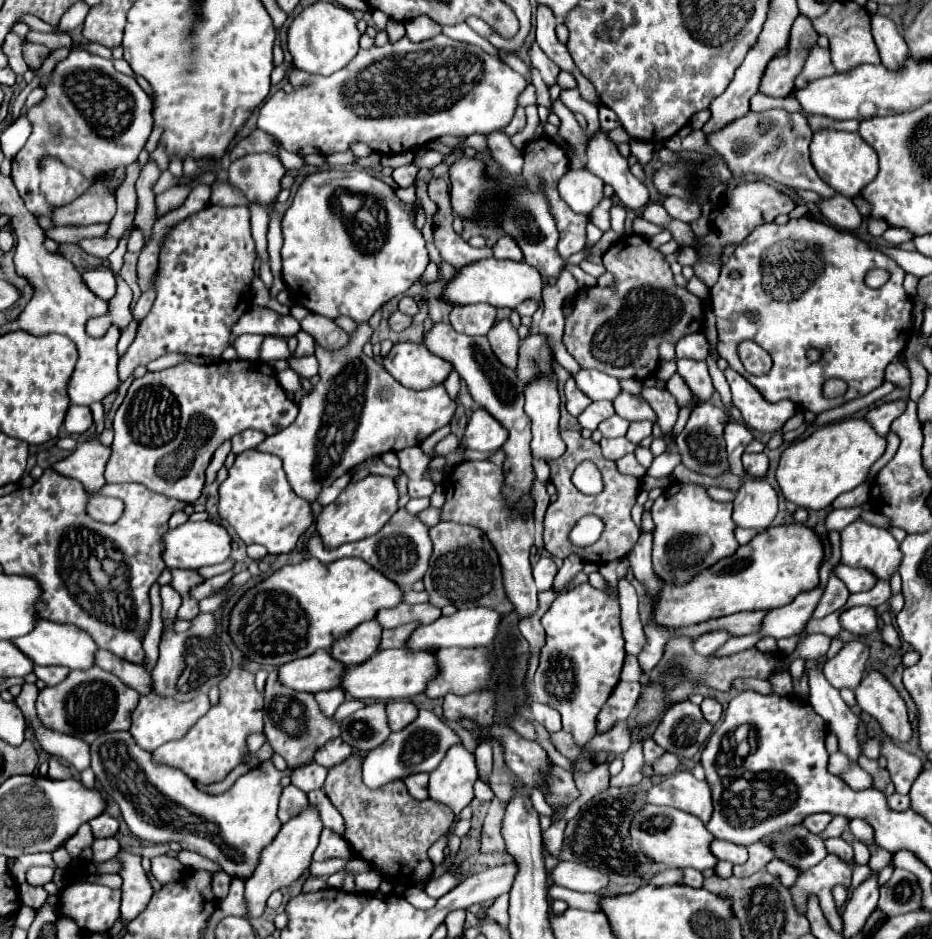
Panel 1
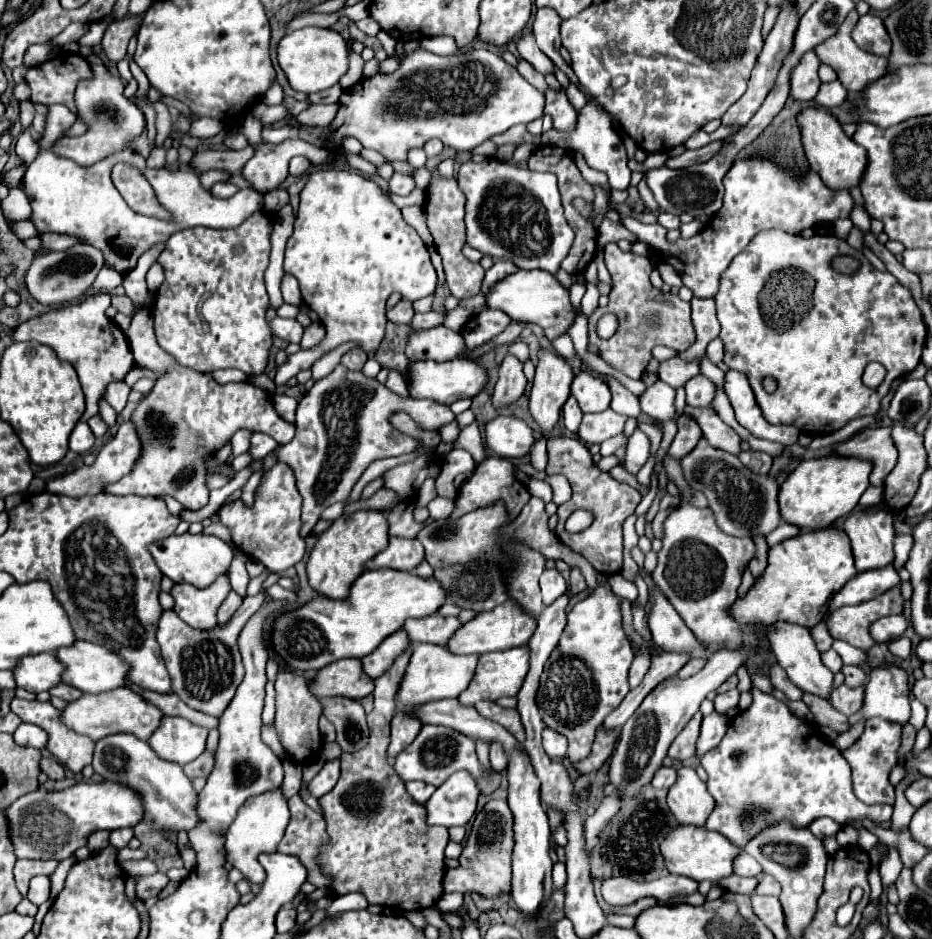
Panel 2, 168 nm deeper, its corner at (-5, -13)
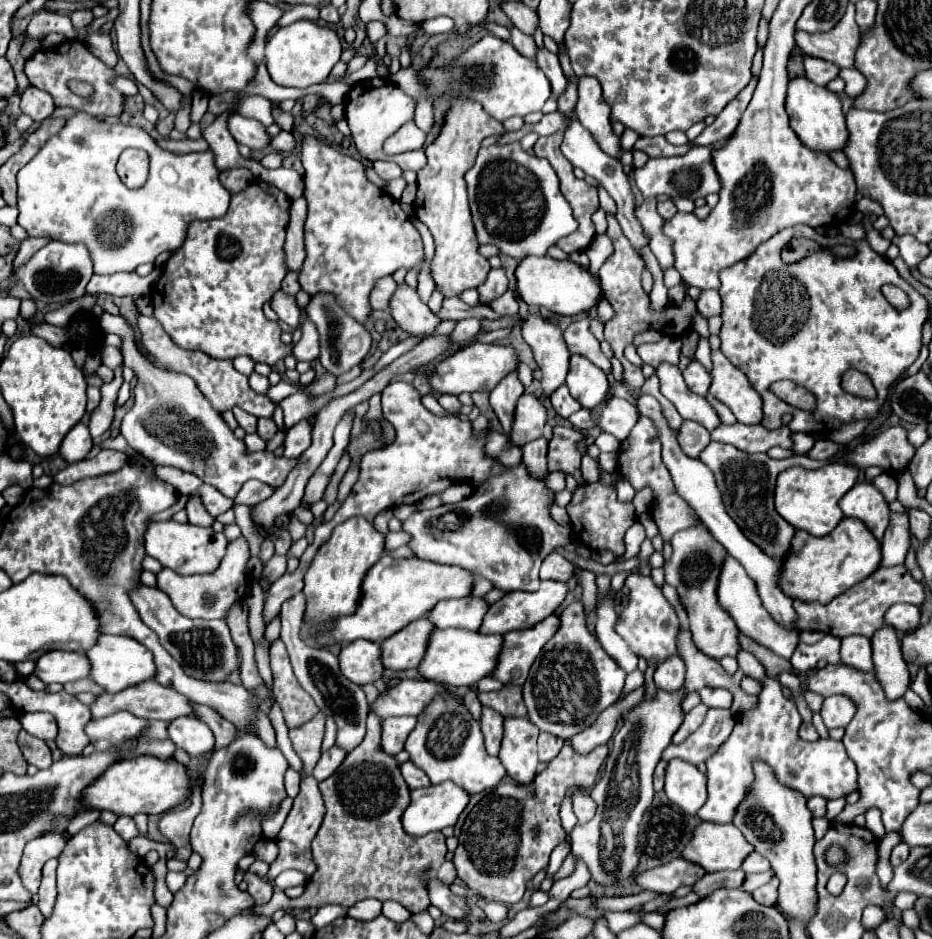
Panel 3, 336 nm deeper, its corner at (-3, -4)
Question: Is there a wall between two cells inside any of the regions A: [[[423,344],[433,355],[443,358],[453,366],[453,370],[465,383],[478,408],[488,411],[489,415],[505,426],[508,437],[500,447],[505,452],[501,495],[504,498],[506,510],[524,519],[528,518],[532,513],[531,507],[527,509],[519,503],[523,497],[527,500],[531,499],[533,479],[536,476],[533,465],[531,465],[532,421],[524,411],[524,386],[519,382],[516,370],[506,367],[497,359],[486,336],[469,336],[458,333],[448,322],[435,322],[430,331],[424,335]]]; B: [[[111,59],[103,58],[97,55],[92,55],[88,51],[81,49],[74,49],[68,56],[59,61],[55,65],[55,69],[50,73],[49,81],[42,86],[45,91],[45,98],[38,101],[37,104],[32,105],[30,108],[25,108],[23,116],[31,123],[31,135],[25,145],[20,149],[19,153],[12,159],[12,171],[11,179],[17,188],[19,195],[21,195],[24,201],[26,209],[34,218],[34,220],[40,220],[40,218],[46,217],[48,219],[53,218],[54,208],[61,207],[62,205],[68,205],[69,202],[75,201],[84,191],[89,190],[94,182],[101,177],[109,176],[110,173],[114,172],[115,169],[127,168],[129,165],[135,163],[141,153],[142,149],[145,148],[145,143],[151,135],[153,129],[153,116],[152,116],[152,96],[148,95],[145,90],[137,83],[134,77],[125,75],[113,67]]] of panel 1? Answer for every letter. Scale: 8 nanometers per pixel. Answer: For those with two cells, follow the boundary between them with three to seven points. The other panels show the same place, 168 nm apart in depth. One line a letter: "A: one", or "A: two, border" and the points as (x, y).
A: one
B: two, border (95, 180), (69, 169), (56, 157), (44, 157), (40, 161), (40, 189), (54, 207)

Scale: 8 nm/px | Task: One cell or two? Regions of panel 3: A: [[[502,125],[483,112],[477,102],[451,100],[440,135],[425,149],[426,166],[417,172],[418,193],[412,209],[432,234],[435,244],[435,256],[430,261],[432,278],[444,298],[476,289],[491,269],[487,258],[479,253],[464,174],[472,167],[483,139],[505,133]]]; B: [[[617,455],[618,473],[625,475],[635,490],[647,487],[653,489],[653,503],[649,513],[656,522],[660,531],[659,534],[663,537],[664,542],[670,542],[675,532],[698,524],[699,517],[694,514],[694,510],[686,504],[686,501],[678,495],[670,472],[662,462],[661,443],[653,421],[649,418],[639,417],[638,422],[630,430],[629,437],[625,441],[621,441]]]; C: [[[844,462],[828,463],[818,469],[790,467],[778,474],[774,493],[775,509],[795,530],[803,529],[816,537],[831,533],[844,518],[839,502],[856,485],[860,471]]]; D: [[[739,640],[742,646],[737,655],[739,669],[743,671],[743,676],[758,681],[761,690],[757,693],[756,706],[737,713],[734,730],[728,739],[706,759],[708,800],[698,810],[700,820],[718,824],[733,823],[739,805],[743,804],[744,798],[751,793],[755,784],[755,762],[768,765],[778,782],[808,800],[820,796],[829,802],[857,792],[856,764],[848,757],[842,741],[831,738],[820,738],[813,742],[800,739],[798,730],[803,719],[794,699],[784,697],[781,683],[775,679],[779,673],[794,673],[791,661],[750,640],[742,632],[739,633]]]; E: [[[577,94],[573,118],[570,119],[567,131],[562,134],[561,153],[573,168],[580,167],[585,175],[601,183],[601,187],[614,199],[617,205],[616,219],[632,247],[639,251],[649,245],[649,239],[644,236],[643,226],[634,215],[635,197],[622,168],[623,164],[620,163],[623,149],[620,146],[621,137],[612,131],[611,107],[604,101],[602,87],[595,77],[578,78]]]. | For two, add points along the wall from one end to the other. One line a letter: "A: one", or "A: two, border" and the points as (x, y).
A: one
B: one
C: one
D: two, border (742, 650), (749, 651), (763, 666), (765, 672), (774, 678)
E: two, border (572, 118), (579, 122), (605, 152), (619, 160)

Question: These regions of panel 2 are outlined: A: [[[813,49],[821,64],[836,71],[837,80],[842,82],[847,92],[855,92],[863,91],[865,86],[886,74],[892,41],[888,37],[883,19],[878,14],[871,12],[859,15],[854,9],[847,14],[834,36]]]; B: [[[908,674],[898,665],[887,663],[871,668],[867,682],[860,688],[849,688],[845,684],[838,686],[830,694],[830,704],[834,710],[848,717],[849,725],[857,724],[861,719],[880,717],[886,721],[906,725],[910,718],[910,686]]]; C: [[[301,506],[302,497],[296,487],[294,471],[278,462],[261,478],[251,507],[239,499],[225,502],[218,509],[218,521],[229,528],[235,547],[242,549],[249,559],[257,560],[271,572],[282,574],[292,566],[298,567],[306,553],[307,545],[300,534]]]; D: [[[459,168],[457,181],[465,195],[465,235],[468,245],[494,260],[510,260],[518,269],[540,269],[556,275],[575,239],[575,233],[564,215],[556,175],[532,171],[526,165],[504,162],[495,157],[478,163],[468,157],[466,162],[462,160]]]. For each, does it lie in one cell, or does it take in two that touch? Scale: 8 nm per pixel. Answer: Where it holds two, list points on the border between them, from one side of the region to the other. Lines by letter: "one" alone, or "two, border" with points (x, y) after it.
A: two, border (859, 15), (851, 30), (851, 38), (867, 51), (886, 57)
B: two, border (863, 686), (863, 702), (859, 710), (848, 717)
C: one
D: one

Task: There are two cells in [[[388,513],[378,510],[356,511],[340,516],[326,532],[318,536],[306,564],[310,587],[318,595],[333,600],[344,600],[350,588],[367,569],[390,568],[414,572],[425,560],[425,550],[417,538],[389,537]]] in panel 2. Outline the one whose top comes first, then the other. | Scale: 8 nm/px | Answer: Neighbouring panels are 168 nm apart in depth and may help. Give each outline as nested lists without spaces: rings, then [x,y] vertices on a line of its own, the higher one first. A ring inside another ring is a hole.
[[[380,509],[356,511],[349,516],[337,518],[326,532],[318,536],[309,553],[305,569],[310,587],[326,598],[346,599],[352,584],[367,570],[366,563],[386,550],[389,543],[387,519],[388,513]]]
[[[389,537],[386,550],[369,560],[365,567],[367,569],[390,568],[414,572],[423,560],[425,560],[425,550],[417,538]]]

